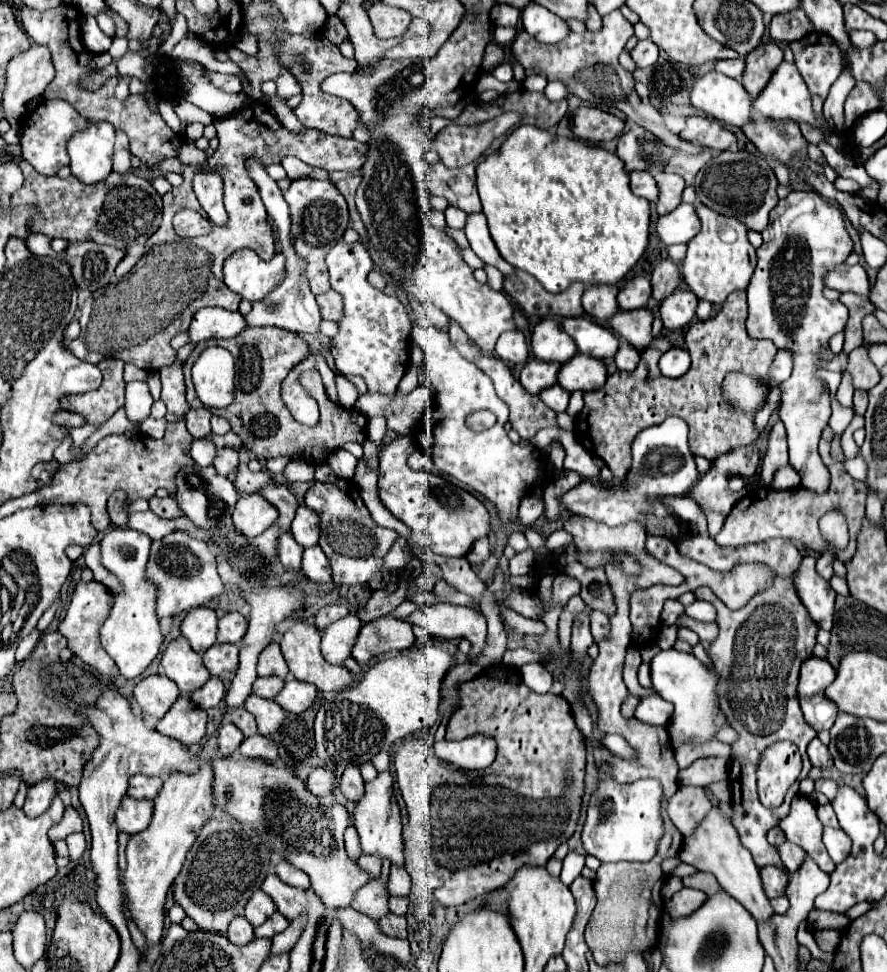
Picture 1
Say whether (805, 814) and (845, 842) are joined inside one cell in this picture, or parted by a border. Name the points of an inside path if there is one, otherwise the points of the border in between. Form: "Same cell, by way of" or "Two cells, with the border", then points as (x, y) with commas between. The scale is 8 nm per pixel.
Two cells, with the border (824, 826), (822, 832), (822, 840), (825, 844), (825, 847), (827, 848), (829, 857), (831, 857), (831, 859), (836, 864)

